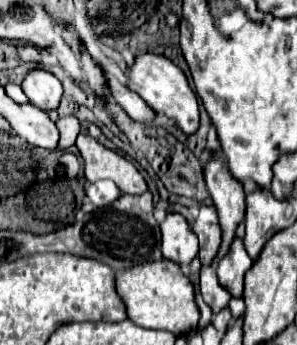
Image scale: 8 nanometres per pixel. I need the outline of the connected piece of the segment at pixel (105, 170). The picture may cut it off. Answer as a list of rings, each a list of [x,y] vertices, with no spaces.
[[[80,134],[76,146],[84,158],[84,174],[88,182],[108,178],[122,190],[122,194],[142,194],[148,190],[146,180],[130,160],[104,148],[92,136]]]

